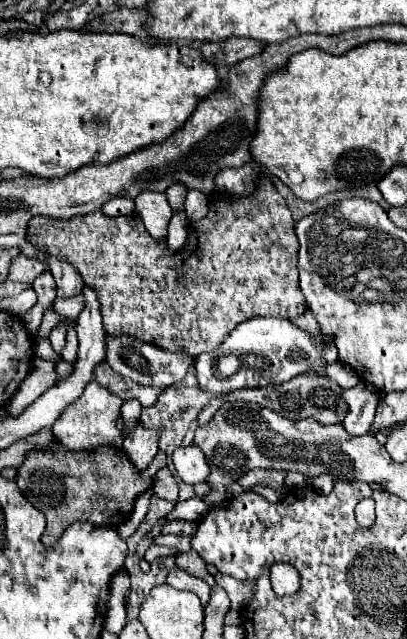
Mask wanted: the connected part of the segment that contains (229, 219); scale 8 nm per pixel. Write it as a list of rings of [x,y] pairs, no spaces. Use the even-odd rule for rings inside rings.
[[[266,177],[260,179],[256,191],[256,197],[212,199],[208,203],[208,215],[188,226],[186,245],[178,253],[170,253],[166,241],[154,241],[138,213],[108,217],[98,211],[86,217],[72,217],[70,221],[34,217],[28,227],[28,237],[52,257],[66,259],[78,267],[84,283],[100,297],[108,333],[126,333],[166,351],[184,351],[196,357],[198,353],[218,349],[242,321],[252,317],[294,319],[306,311],[306,299],[298,285],[298,239],[290,209]]]

